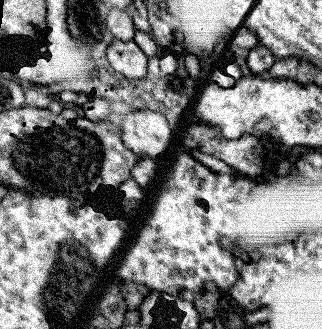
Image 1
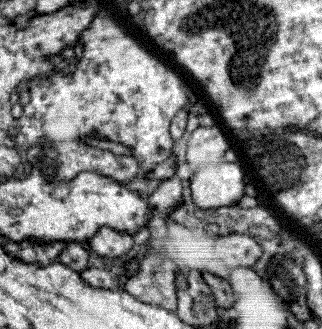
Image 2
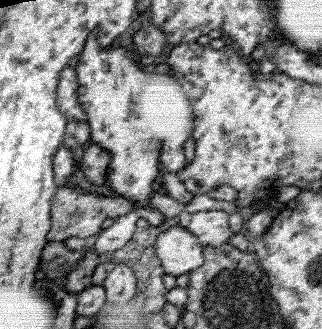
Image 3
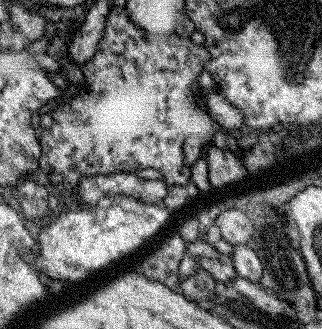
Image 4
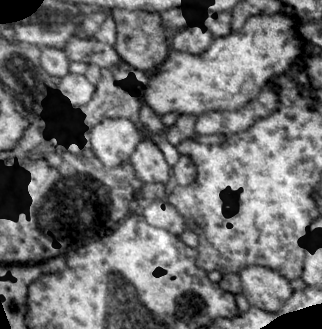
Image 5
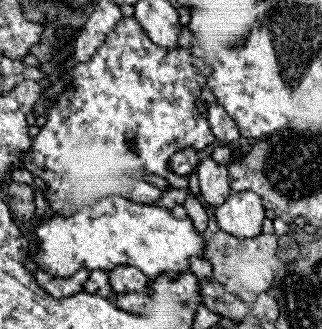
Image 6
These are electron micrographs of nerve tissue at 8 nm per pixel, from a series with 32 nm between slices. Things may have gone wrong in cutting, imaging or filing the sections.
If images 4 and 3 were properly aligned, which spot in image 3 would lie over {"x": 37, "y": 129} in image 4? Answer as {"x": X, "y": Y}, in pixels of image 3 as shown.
{"x": 207, "y": 36}

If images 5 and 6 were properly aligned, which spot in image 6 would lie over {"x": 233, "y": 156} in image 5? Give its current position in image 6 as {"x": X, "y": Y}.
{"x": 135, "y": 154}

